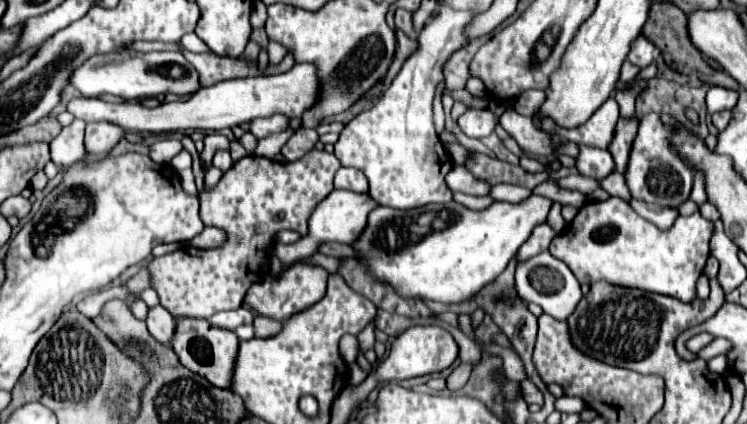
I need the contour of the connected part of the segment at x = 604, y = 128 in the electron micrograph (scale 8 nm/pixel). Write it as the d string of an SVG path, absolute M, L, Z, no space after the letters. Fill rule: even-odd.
M608 98L596 112L578 128L558 130L560 136L574 144L586 144L594 148L608 148L610 136L614 136L614 124L618 122L618 104L614 98Z

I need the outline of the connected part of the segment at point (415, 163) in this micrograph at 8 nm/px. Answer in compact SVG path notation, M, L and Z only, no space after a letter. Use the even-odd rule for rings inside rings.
M444 2L438 4L438 10L440 14L432 18L418 36L418 52L406 60L380 102L348 122L334 144L334 154L342 166L352 166L366 174L370 182L368 194L380 206L412 210L430 202L442 204L452 200L452 192L444 182L452 164L434 130L432 98L436 84L444 80L442 68L446 60L468 42L462 30L474 14L458 12Z

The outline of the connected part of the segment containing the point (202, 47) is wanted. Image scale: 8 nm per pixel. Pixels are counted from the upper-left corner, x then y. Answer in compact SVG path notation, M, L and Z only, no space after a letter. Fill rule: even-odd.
M192 32L192 34L186 34L180 42L182 42L182 46L184 46L186 50L190 50L190 52L208 52L208 46L206 46L198 36L194 36L194 32Z

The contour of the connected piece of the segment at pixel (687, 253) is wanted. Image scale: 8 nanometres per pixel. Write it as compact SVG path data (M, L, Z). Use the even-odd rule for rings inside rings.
M610 198L606 202L586 202L578 210L570 228L552 240L550 254L566 262L580 284L594 284L594 280L606 280L624 288L638 288L646 292L674 296L682 302L690 302L696 298L696 280L704 272L704 264L710 256L710 236L712 224L704 220L700 212L692 216L678 216L670 230L660 230L656 224L638 216L622 198Z

